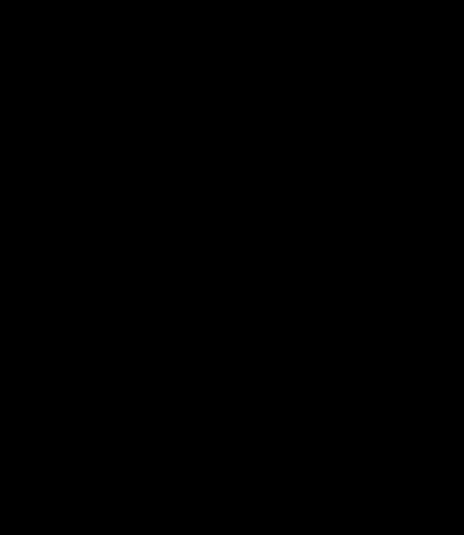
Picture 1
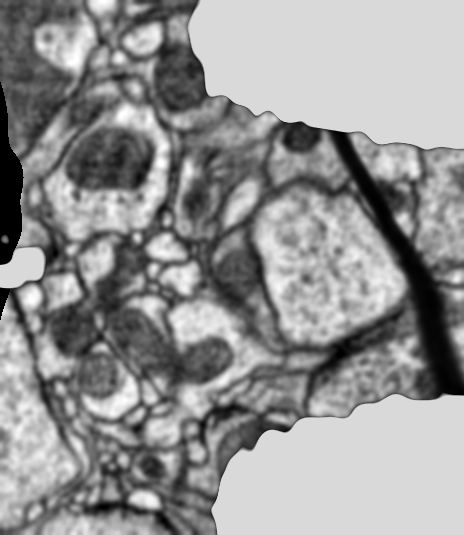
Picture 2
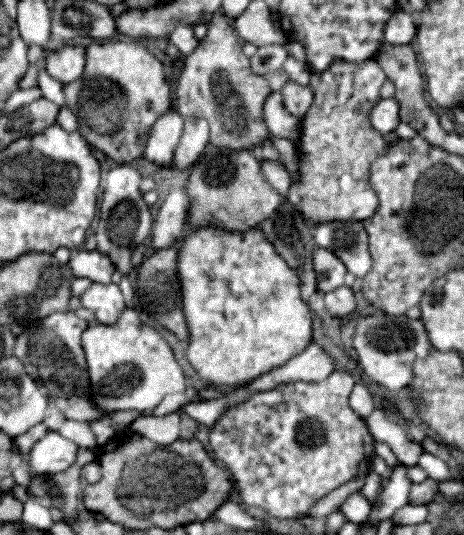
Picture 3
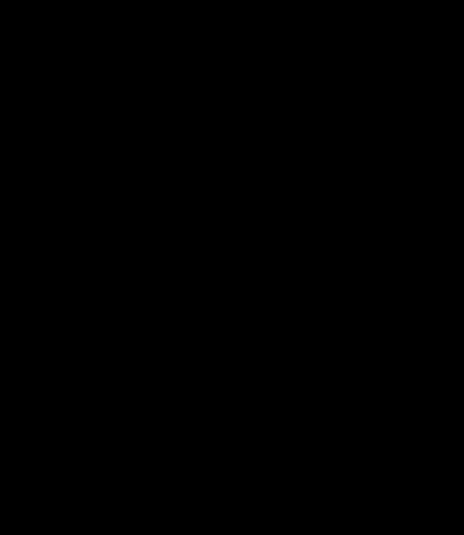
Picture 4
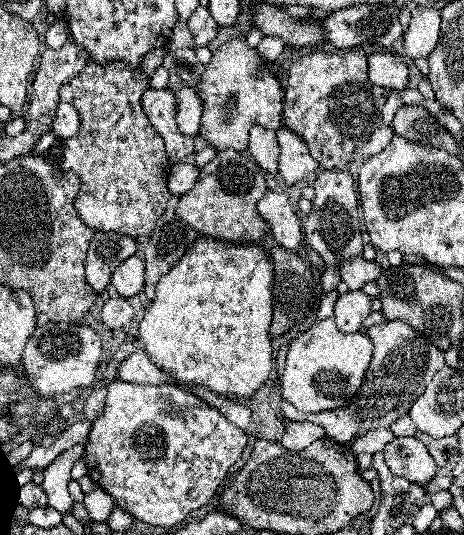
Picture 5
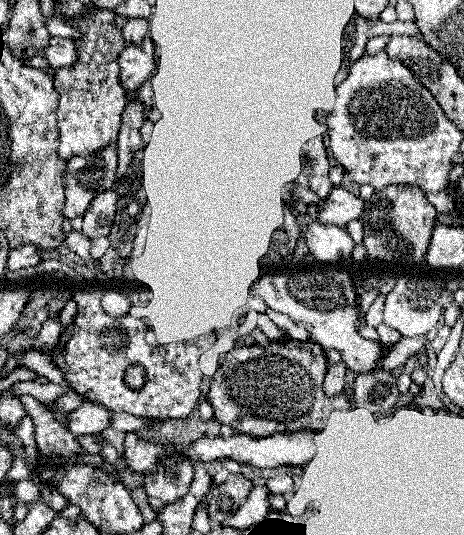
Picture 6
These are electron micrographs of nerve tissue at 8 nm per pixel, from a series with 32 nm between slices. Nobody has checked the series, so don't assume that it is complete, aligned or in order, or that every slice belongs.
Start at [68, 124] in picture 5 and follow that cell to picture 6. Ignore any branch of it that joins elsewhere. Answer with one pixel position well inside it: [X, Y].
[60, 53]

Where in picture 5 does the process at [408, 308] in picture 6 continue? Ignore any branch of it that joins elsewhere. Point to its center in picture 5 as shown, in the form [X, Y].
[443, 408]

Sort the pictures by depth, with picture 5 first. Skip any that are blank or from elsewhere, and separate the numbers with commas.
5, 3, 2, 6

